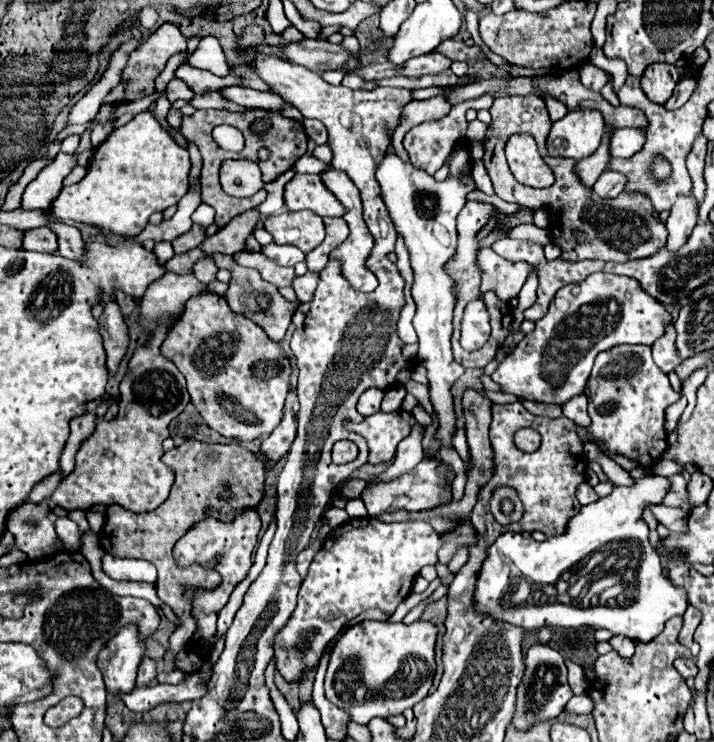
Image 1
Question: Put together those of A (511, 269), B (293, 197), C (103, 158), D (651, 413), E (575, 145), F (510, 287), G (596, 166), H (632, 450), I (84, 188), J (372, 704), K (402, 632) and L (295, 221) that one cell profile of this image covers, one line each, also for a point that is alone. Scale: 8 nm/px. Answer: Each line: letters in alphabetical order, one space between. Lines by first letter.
A F
B
C I
D H
E
G
J K
L

